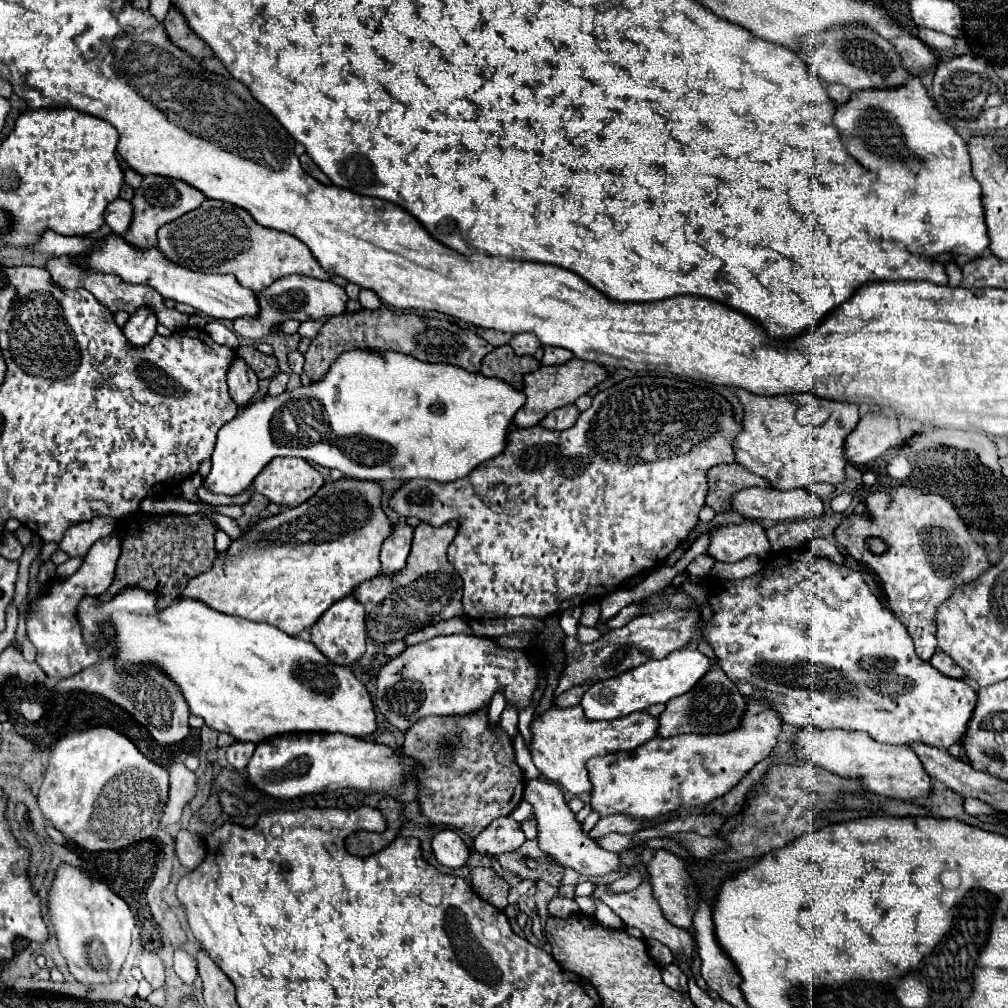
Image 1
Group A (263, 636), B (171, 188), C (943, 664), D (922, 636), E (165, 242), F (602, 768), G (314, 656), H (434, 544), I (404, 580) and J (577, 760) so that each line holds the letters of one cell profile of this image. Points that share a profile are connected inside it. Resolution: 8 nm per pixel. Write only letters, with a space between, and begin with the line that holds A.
A G
B
C
D
E
F
H I
J

